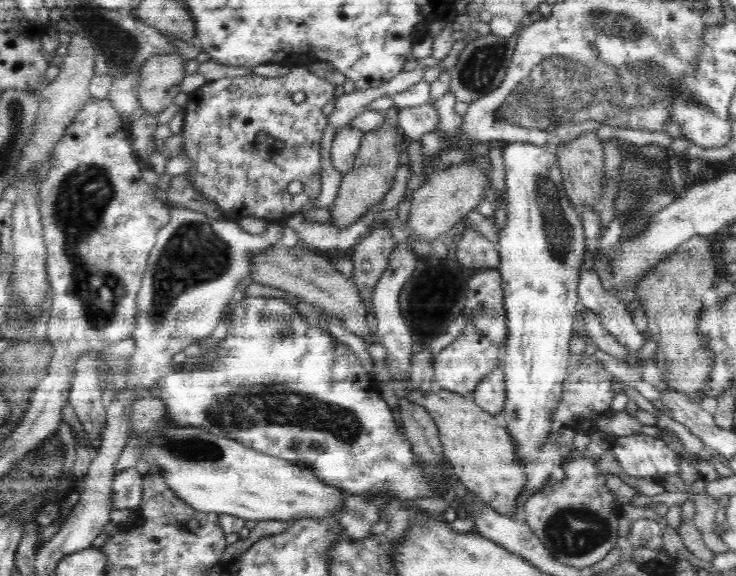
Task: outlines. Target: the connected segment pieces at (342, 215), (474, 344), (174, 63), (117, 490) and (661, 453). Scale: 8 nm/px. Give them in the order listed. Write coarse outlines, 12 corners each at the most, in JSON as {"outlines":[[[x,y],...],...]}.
{"outlines":[[[400,107],[363,133],[328,223],[343,229],[383,201],[403,162]],[[475,326],[433,360],[432,389],[464,395],[498,364]],[[150,56],[139,70],[141,108],[158,116],[172,104],[188,62]],[[136,467],[114,478],[113,508],[140,507],[143,478]],[[644,433],[611,437],[628,477],[661,484],[679,476],[680,455]]]}

